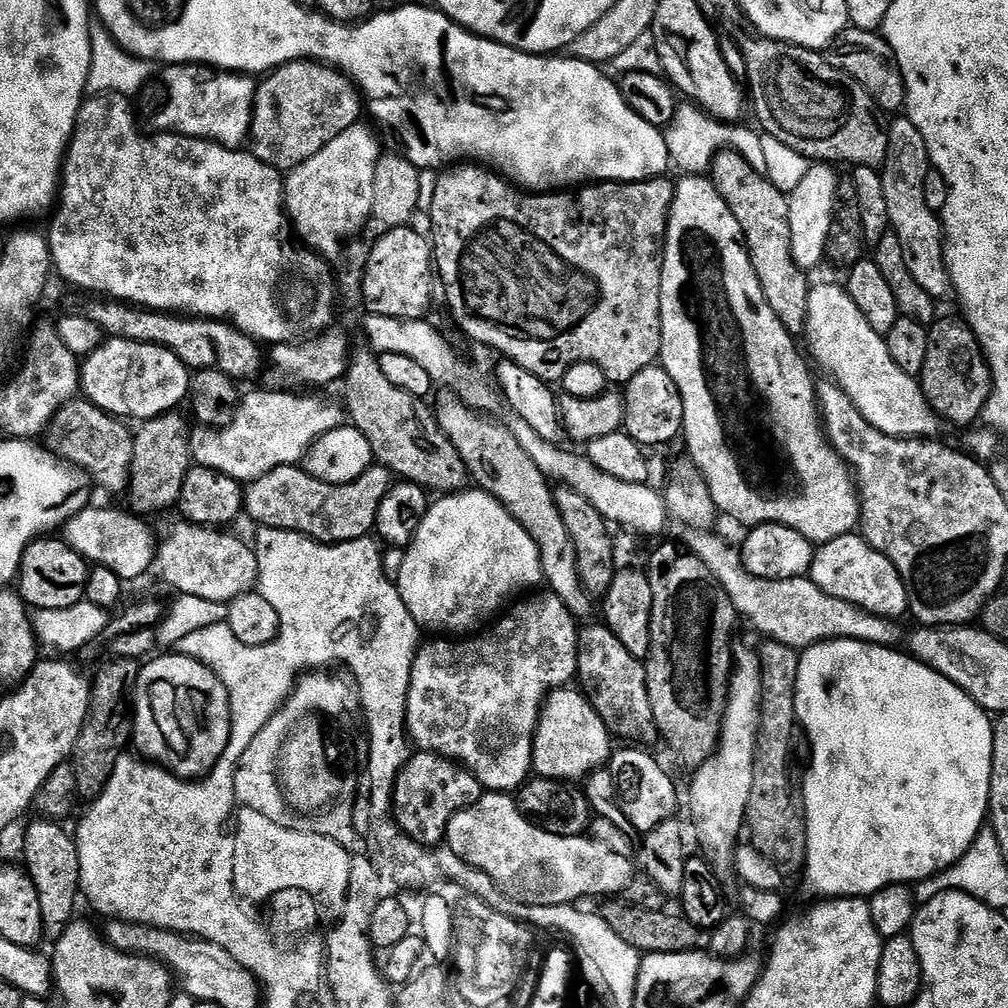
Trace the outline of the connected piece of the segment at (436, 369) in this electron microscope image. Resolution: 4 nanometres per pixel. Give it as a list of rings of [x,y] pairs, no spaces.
[[[369,315],[368,319],[368,340],[373,352],[379,354],[406,354],[406,358],[414,358],[414,362],[419,362],[430,374],[433,385],[445,384],[448,388],[453,388],[457,392],[459,399],[468,408],[479,410],[481,413],[492,412],[496,407],[501,407],[502,400],[495,387],[487,388],[484,384],[479,384],[476,380],[468,377],[468,368],[460,364],[454,349],[448,345],[448,340],[435,328],[428,324],[427,319],[423,320],[399,320],[398,318],[386,318],[385,316]]]

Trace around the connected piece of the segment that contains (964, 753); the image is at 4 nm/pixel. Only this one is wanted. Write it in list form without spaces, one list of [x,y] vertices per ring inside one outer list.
[[[826,640],[822,644],[814,644],[810,648],[805,648],[799,653],[800,665],[798,666],[798,674],[796,675],[796,719],[802,732],[808,735],[808,744],[812,747],[812,765],[809,766],[804,780],[802,776],[804,820],[808,823],[806,826],[806,834],[808,835],[808,859],[802,869],[802,877],[804,876],[805,890],[810,895],[816,896],[815,898],[843,898],[846,896],[870,898],[878,890],[882,890],[891,884],[912,886],[919,881],[928,880],[930,877],[936,876],[940,872],[951,868],[952,865],[957,864],[966,855],[968,848],[975,842],[976,837],[980,835],[982,829],[985,827],[986,817],[989,815],[988,799],[990,798],[990,778],[992,777],[992,751],[994,750],[994,734],[992,733],[994,724],[990,719],[989,713],[985,712],[983,708],[979,708],[957,684],[950,682],[942,674],[938,674],[934,669],[926,666],[920,660],[913,659],[905,651],[895,652],[896,650],[892,646],[867,644],[861,640]]]

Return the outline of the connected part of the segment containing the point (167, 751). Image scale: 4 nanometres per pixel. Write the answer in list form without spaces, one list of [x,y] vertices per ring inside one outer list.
[[[179,654],[171,655],[157,655],[149,659],[141,667],[140,676],[136,679],[134,748],[141,757],[167,768],[180,779],[194,780],[207,776],[212,771],[212,767],[220,761],[230,742],[230,730],[232,729],[230,698],[224,683],[204,665],[203,660],[195,660]]]

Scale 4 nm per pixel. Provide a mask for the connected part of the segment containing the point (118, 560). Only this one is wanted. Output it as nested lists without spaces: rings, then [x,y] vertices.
[[[89,506],[68,519],[68,523],[63,525],[62,536],[89,565],[114,570],[120,580],[131,582],[138,579],[147,568],[149,571],[153,567],[158,547],[157,537],[152,537],[151,530],[139,520],[139,515],[136,516],[119,512],[116,508]]]

